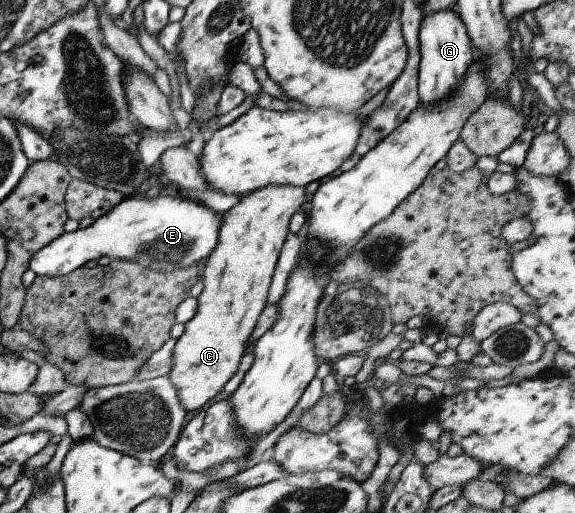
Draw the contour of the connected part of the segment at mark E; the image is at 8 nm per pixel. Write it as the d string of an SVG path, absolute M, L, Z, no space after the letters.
M161 192L156 197L147 198L145 194L137 193L125 196L103 215L94 219L87 227L58 235L47 245L38 249L29 259L28 268L36 276L60 276L71 273L83 266L86 261L95 261L99 257L111 257L114 260L135 262L143 268L151 268L160 272L170 272L176 268L183 269L203 263L213 251L217 243L217 232L222 224L222 213L211 210L205 204L187 197Z

